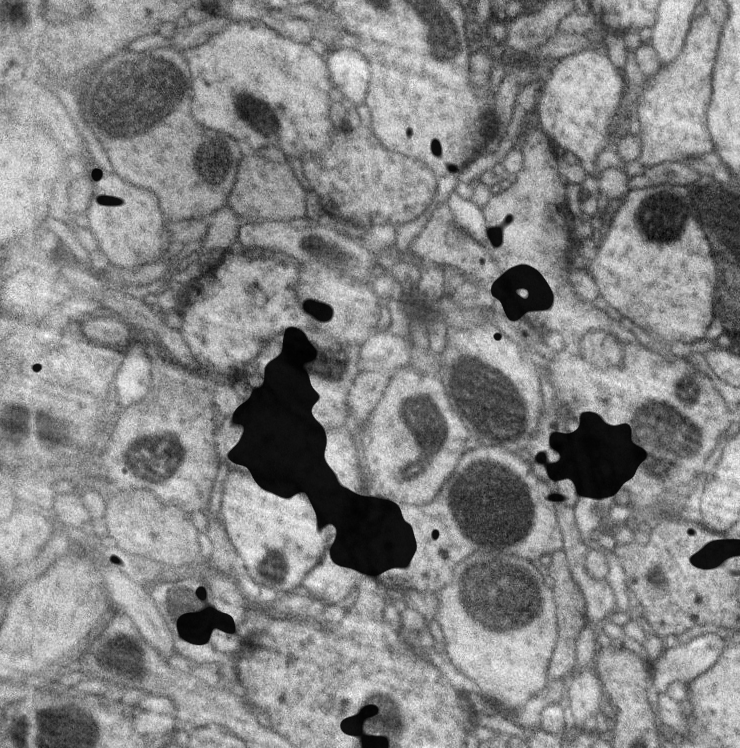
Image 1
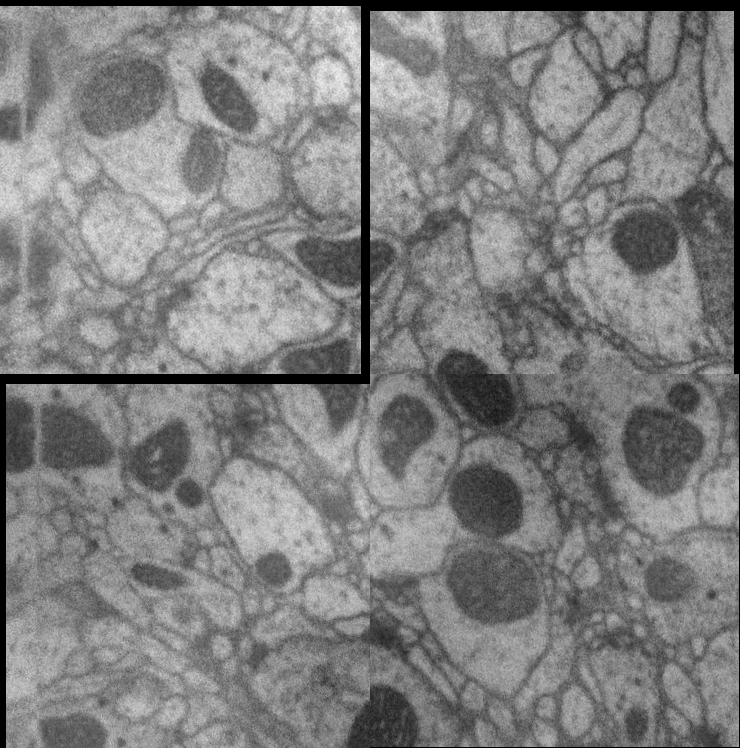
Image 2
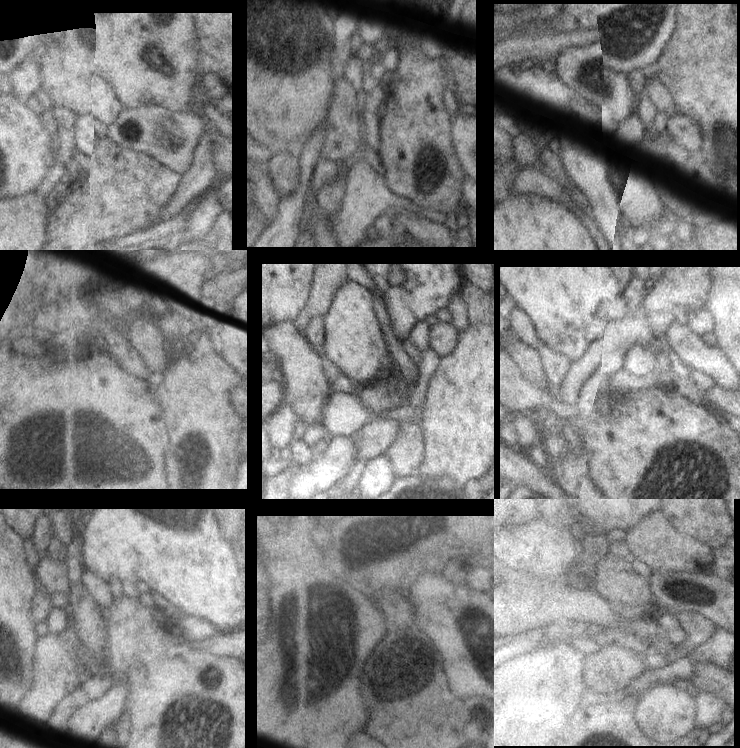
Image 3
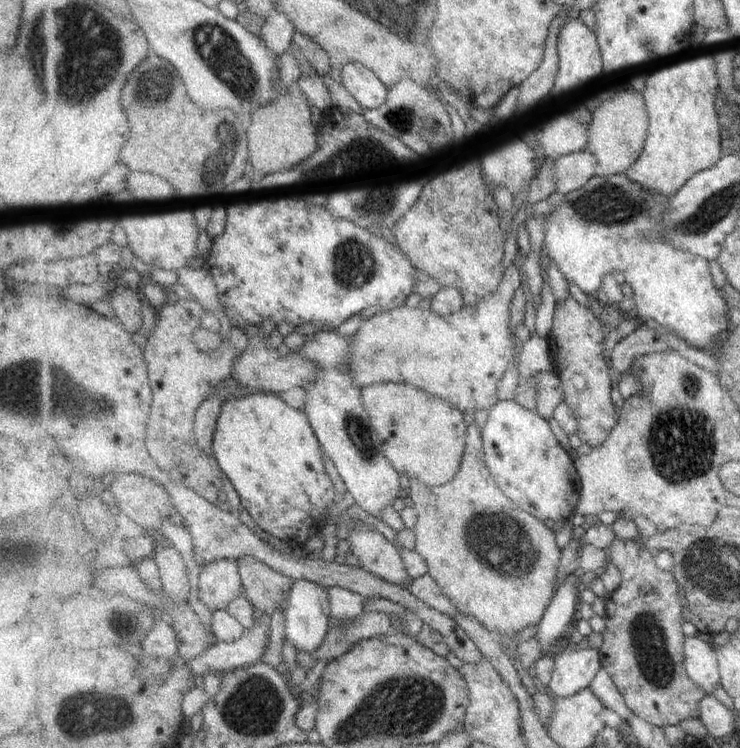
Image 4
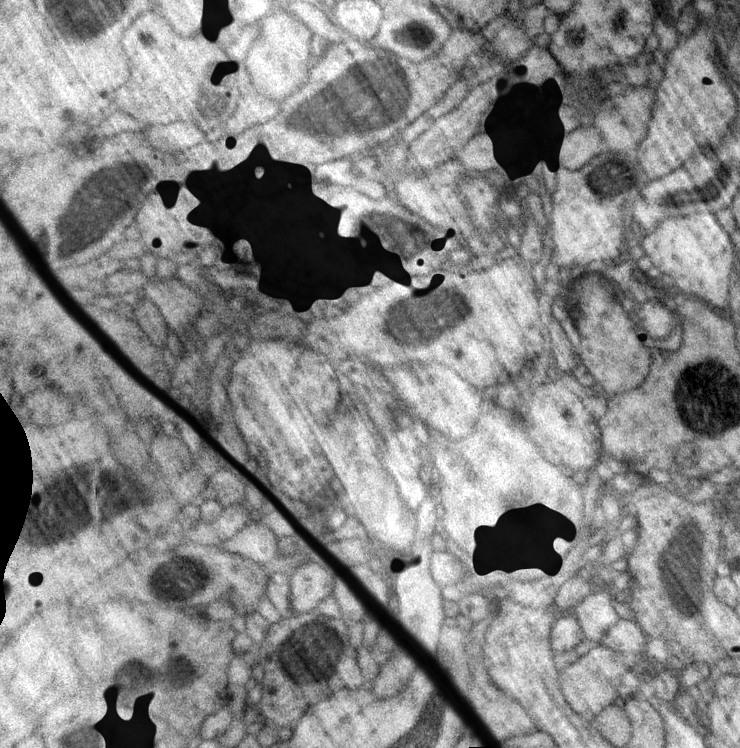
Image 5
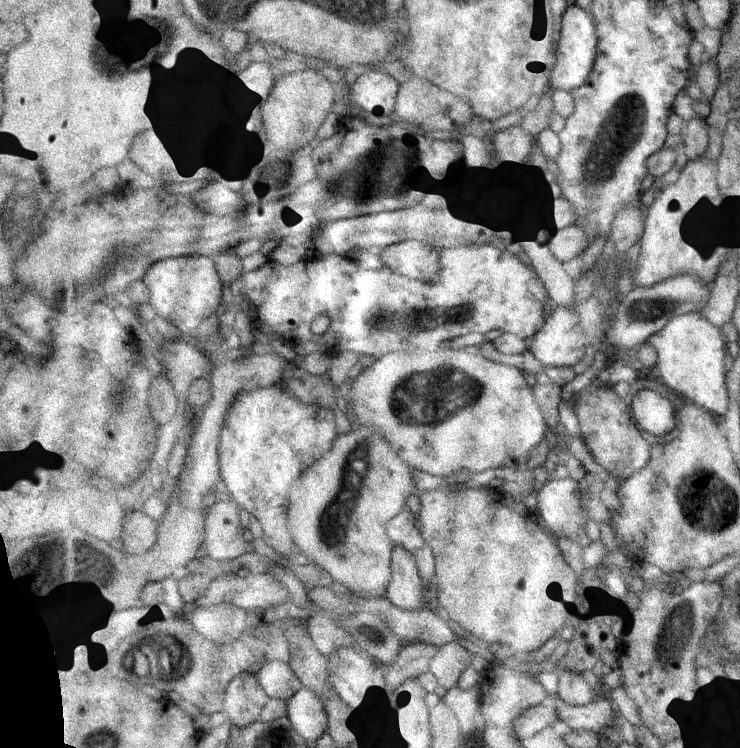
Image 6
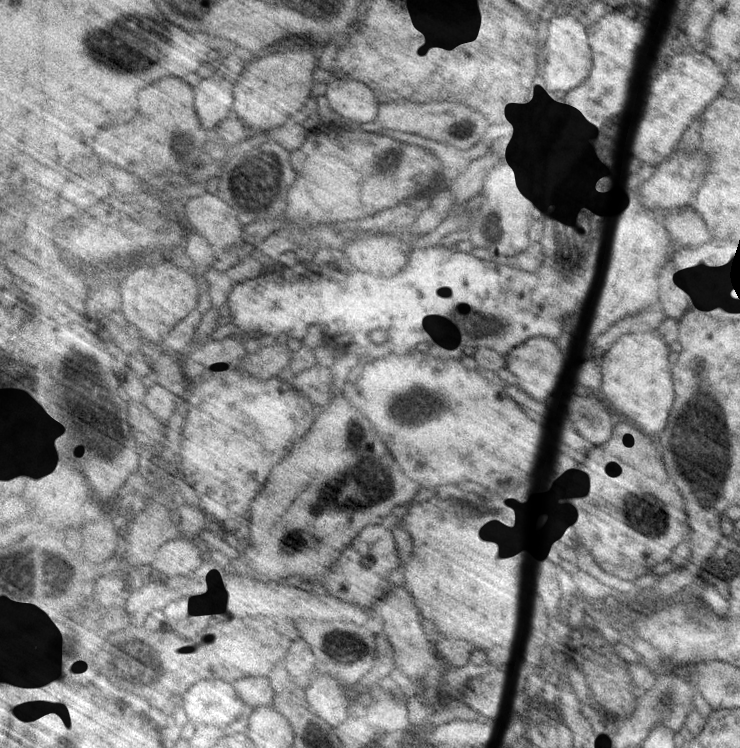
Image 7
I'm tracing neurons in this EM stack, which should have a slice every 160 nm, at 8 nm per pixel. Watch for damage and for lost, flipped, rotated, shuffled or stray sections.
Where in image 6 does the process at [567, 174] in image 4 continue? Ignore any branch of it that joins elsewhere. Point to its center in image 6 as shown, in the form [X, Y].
[566, 244]

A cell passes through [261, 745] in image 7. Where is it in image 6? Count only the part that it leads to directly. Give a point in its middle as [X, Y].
[306, 709]

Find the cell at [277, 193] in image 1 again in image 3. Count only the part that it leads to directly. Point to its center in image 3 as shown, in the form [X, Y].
[16, 233]

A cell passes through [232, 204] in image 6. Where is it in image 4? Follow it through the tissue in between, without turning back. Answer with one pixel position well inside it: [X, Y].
[154, 190]

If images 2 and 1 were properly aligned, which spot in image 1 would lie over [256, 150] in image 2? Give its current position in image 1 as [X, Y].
[265, 144]

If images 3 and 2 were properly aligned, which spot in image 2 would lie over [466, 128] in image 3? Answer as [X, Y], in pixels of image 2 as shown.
[674, 670]

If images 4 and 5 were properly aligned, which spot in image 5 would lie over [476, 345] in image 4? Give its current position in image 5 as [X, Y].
[498, 311]

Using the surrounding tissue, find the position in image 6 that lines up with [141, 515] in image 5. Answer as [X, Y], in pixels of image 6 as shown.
[114, 593]

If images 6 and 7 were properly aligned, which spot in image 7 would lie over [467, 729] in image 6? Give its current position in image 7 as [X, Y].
[445, 740]

